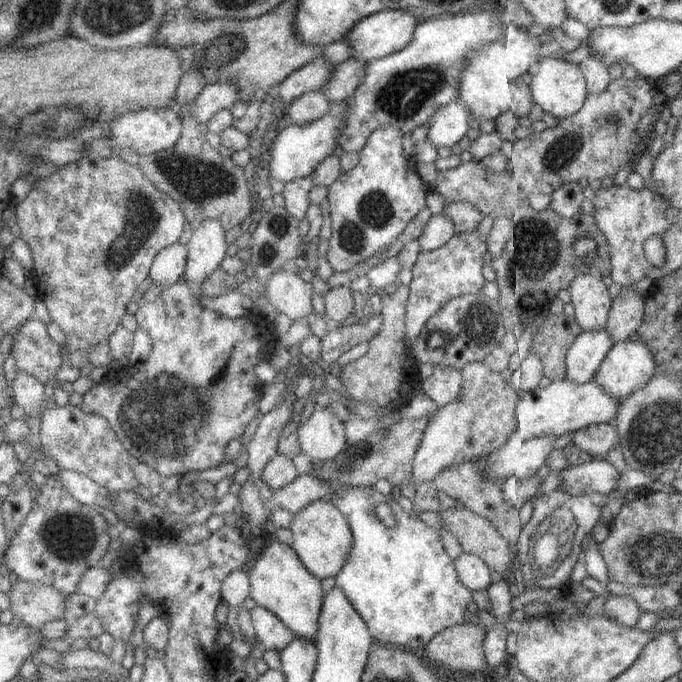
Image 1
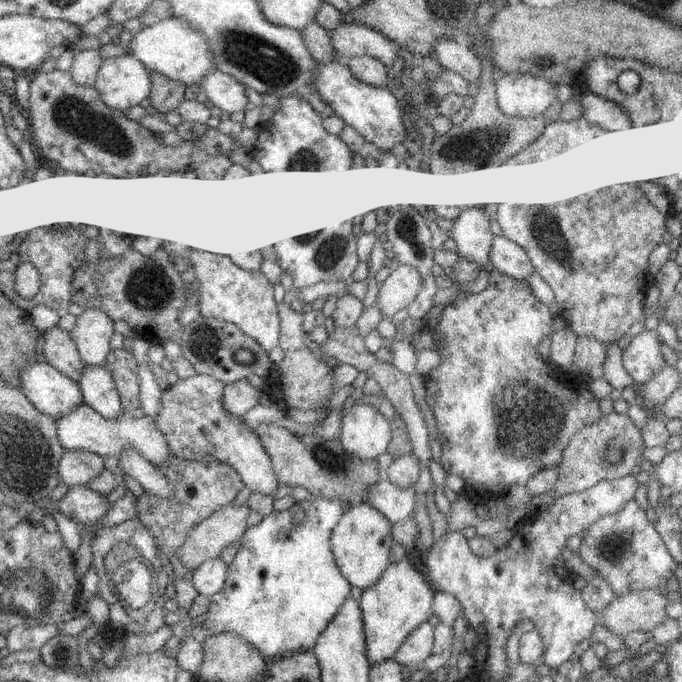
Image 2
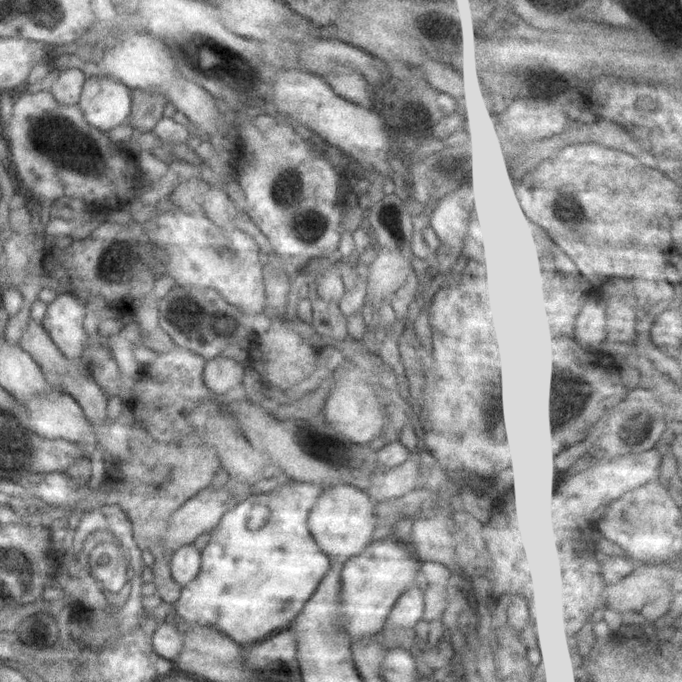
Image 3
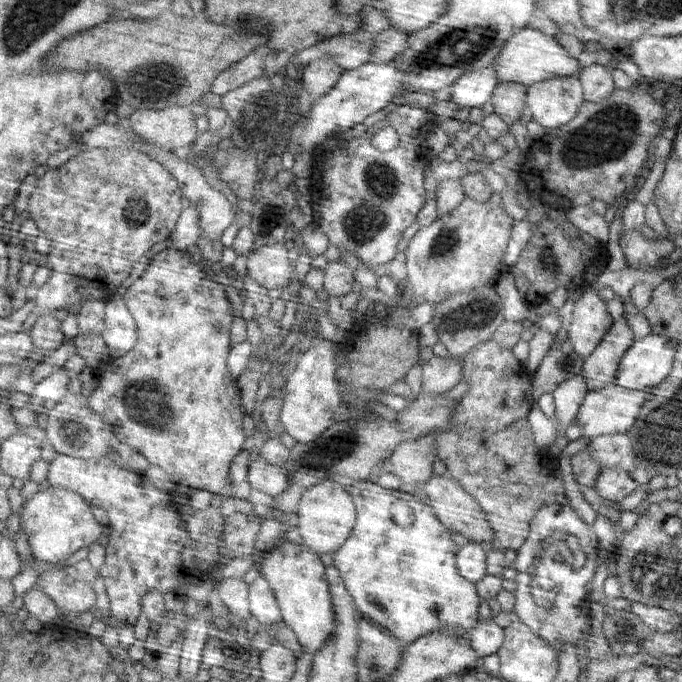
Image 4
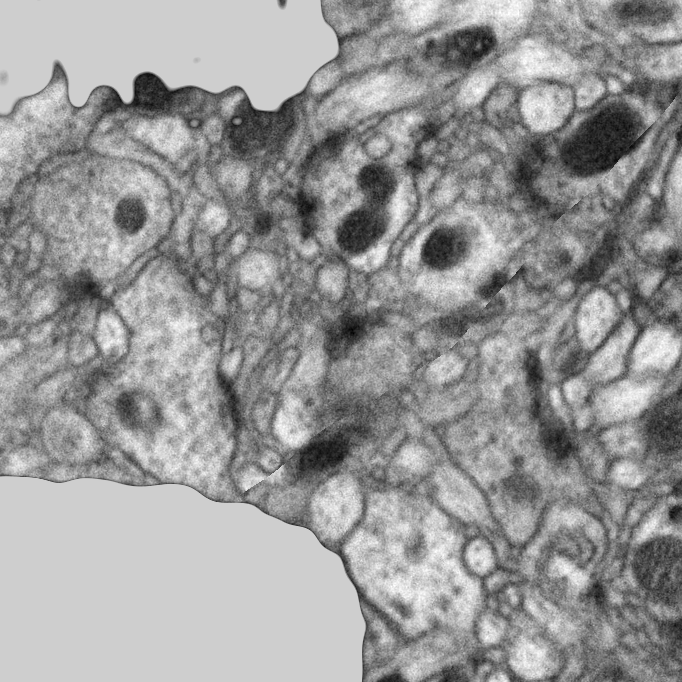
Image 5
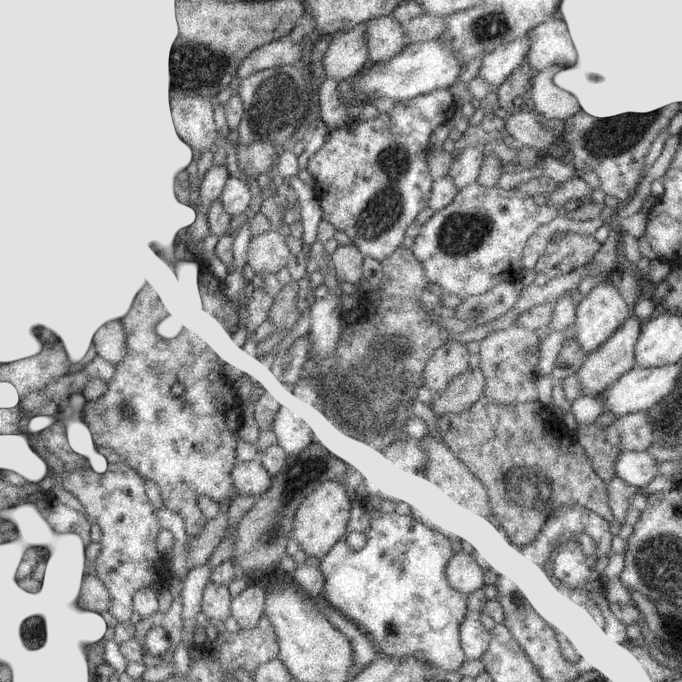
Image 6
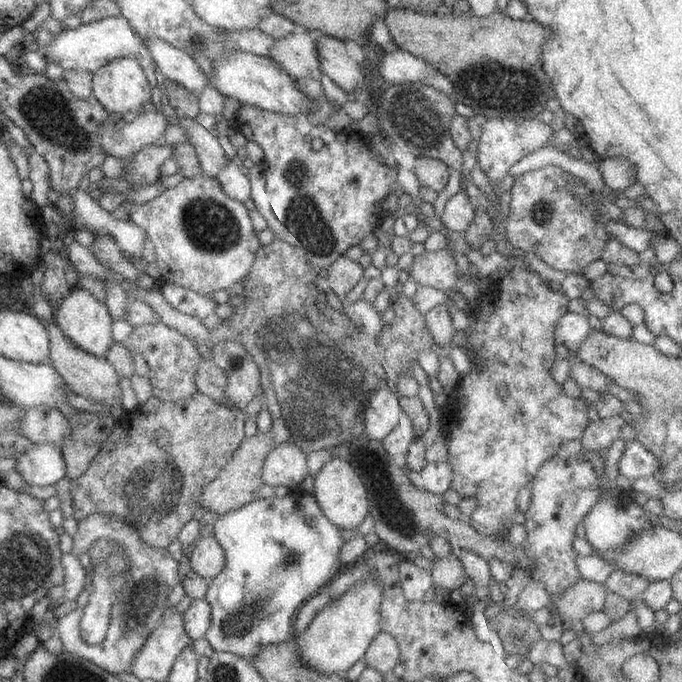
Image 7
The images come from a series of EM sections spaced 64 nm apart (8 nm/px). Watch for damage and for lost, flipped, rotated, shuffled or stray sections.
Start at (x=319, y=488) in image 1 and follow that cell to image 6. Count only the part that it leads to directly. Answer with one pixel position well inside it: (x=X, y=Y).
(x=250, y=478)

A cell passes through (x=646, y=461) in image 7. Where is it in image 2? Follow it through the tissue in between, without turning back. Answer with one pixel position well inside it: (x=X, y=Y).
(x=677, y=473)

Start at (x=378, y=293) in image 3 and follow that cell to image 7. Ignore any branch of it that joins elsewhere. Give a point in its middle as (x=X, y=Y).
(x=438, y=270)

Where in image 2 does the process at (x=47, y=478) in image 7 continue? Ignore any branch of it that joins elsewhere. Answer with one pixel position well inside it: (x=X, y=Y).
(x=80, y=504)

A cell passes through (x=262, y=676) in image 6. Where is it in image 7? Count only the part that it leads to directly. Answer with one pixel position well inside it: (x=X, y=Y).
(x=381, y=655)

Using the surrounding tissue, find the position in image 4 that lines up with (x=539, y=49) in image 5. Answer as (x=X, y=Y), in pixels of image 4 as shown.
(x=547, y=42)

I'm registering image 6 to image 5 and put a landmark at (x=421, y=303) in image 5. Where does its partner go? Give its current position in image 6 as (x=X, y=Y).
(x=434, y=290)

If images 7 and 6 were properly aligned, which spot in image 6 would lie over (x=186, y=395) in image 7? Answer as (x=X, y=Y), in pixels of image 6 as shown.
(x=499, y=395)

